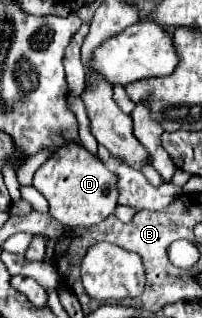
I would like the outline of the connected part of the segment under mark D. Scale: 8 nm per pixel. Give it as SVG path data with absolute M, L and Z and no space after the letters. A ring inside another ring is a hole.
M81 145L59 149L35 173L33 187L49 201L49 213L63 227L91 227L109 217L117 207L115 175Z

